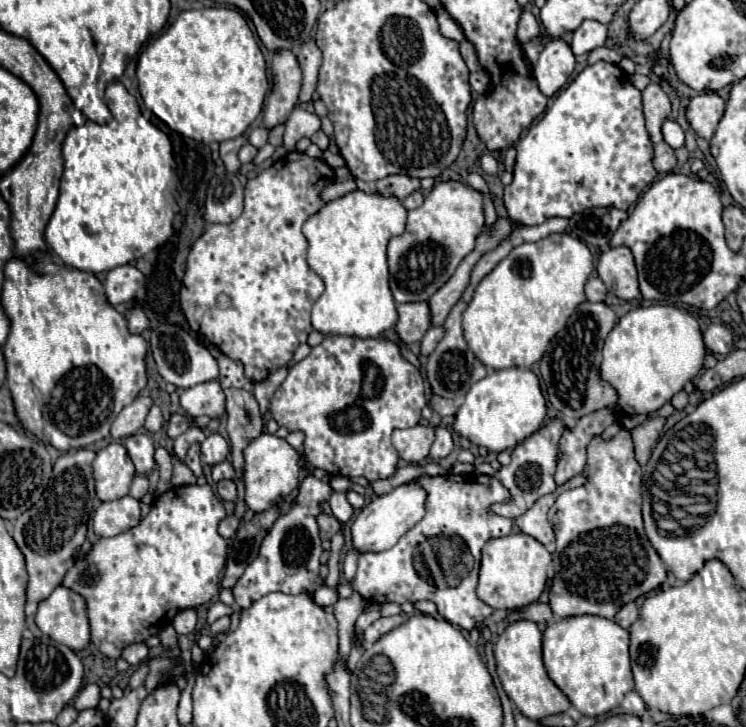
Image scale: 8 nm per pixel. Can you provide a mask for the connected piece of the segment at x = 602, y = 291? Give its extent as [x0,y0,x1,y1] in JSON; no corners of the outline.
[584,277,606,301]

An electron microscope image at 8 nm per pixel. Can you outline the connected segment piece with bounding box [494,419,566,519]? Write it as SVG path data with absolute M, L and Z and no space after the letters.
M552 419L548 425L544 425L534 435L520 441L512 449L510 465L506 465L506 467L502 467L500 471L494 473L494 479L498 479L510 491L510 501L496 505L498 515L514 519L520 513L528 511L528 507L532 507L532 503L536 503L536 499L540 499L540 497L544 497L544 495L548 495L556 489L552 475L554 475L554 469L556 469L556 451L558 451L560 431L564 431L564 427L566 425L562 423L562 419Z

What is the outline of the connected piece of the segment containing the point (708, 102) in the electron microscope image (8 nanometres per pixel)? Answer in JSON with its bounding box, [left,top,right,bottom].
[686,93,726,139]

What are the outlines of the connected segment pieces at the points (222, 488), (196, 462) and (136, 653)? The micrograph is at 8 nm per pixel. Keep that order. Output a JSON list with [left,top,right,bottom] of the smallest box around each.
[[218,479,236,501],[184,443,202,477],[122,643,148,665]]

